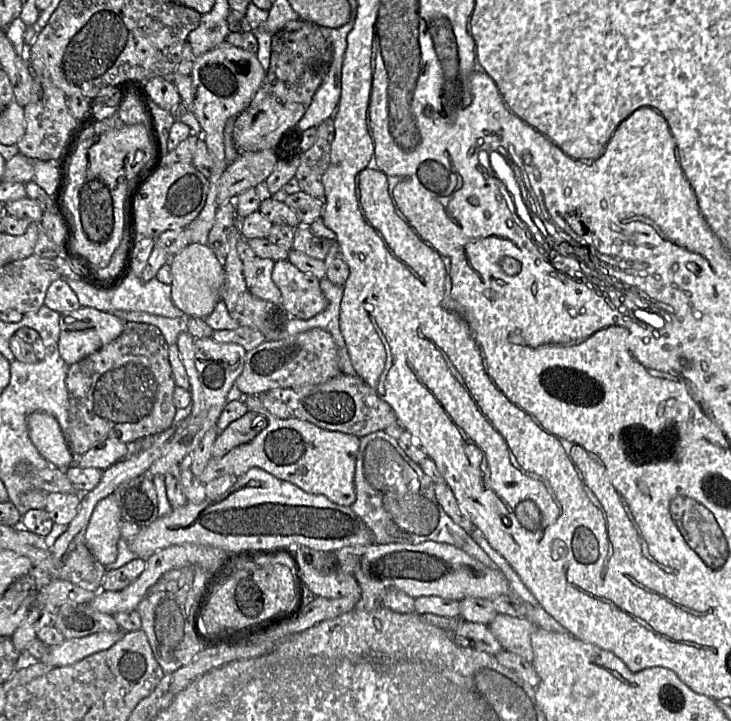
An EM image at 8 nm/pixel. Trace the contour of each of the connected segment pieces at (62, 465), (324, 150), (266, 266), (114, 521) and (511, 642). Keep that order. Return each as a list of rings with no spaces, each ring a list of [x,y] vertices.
[[[35,411],[27,416],[27,428],[33,445],[52,466],[65,470],[76,464],[76,456],[53,415]]]
[[[332,117],[317,126],[317,139],[311,148],[301,154],[300,164],[294,175],[301,190],[323,204],[326,195],[322,176],[330,163],[334,137],[335,127]]]
[[[254,257],[243,261],[243,276],[250,293],[260,299],[280,305],[281,292],[271,278],[275,261]]]
[[[114,493],[98,502],[85,532],[85,545],[93,556],[106,566],[117,558],[120,539],[120,511]]]
[[[498,614],[487,626],[503,650],[514,653],[529,662],[532,661],[531,637],[536,629],[541,628],[525,618],[501,614]]]

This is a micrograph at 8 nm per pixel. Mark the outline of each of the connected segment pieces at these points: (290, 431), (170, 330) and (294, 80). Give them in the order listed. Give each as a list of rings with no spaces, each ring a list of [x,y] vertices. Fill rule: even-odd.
[[[258,395],[248,396],[245,402],[248,409],[264,415],[268,420],[267,427],[250,442],[234,448],[225,456],[212,457],[199,480],[206,485],[221,476],[239,477],[258,467],[305,492],[324,495],[338,505],[352,506],[356,499],[354,476],[360,438],[348,433],[326,430],[295,417],[280,419],[264,408]]]
[[[115,310],[111,313],[125,322],[139,322],[156,326],[165,338],[168,346],[176,343],[178,335],[187,331],[187,322],[190,316],[183,315],[177,318],[169,318],[160,315],[149,314],[142,311]]]
[[[305,22],[303,27],[299,30],[296,31],[290,31],[290,30],[285,30],[282,29],[281,31],[278,31],[275,35],[272,37],[271,41],[271,60],[270,60],[270,66],[269,69],[266,71],[266,77],[264,80],[263,85],[261,88],[258,90],[256,96],[254,97],[253,101],[249,105],[249,107],[243,111],[241,114],[239,114],[234,122],[234,127],[233,127],[233,133],[232,133],[232,138],[234,145],[236,149],[238,150],[238,153],[243,153],[243,152],[256,152],[256,151],[262,151],[262,150],[268,150],[268,149],[273,149],[275,145],[282,145],[285,140],[287,140],[295,131],[289,129],[296,127],[298,122],[301,120],[307,109],[309,108],[313,96],[324,81],[327,72],[329,70],[329,67],[331,65],[332,61],[332,46],[329,38],[326,36],[326,27],[321,27],[317,24],[311,23],[311,22]]]

